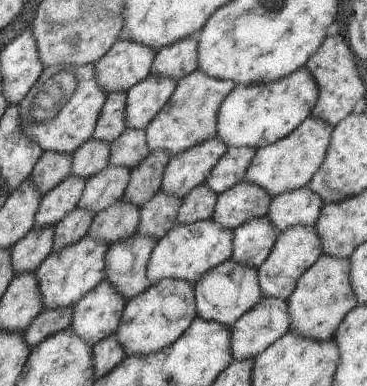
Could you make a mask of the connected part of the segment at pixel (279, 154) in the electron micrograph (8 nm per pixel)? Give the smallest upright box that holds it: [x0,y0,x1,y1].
[245,117,335,197]

